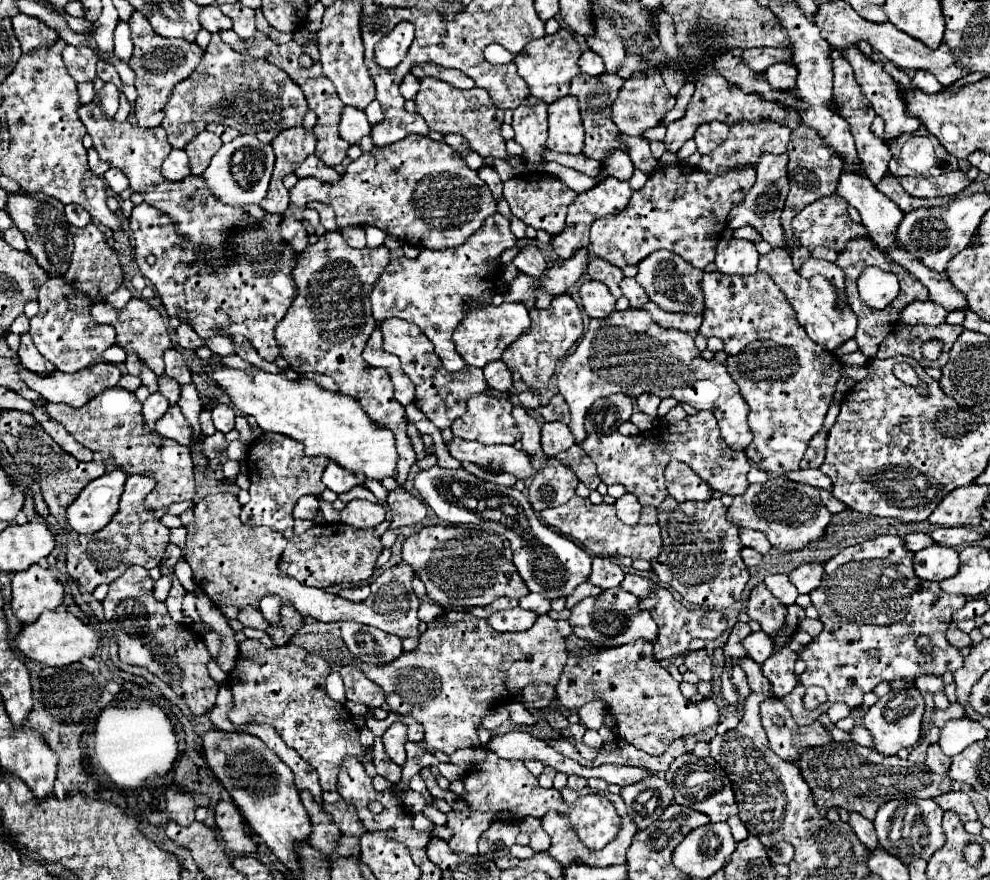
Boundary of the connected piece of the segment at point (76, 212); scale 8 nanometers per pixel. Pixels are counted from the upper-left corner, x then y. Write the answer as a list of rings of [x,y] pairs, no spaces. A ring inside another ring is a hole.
[[[66,205],[66,219],[76,227],[84,227],[90,223],[90,215],[86,213],[86,209],[80,209],[80,205]]]

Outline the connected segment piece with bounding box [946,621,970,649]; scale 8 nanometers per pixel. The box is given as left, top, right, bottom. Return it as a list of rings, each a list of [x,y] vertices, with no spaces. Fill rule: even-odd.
[[[950,621],[950,625],[948,625],[946,639],[948,639],[948,641],[954,645],[954,647],[958,647],[958,649],[962,649],[962,647],[970,645],[970,637],[968,637],[966,633],[962,633],[954,621]]]

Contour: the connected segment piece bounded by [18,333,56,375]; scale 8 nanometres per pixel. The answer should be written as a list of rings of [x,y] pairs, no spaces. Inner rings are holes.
[[[30,333],[20,335],[18,357],[20,357],[20,361],[24,363],[26,369],[36,371],[36,373],[40,373],[40,375],[48,375],[48,373],[56,371],[56,367],[54,367],[50,361],[46,361],[46,359],[38,353],[38,349],[32,345],[32,337],[30,337]]]

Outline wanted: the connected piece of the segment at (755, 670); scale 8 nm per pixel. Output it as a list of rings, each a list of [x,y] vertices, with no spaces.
[[[742,657],[740,661],[728,661],[728,659],[726,659],[726,663],[728,663],[728,665],[738,665],[738,667],[742,667],[742,669],[746,671],[746,675],[748,675],[748,685],[750,685],[752,691],[768,691],[768,689],[770,689],[768,679],[760,673],[760,665],[756,665],[750,657]]]

